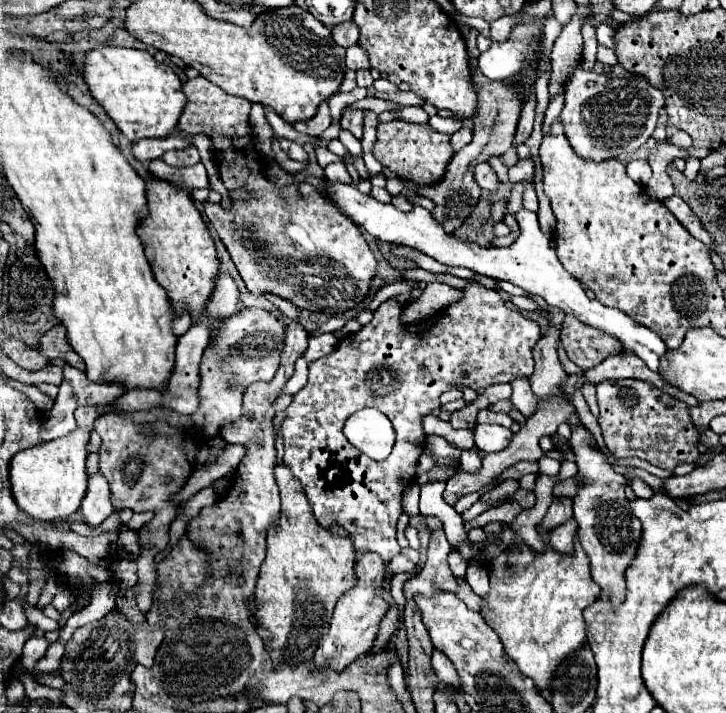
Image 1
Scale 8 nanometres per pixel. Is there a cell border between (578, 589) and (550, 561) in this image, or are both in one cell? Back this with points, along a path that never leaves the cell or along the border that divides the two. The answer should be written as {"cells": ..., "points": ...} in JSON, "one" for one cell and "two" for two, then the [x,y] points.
{"cells":"one","points":[[564,577]]}

